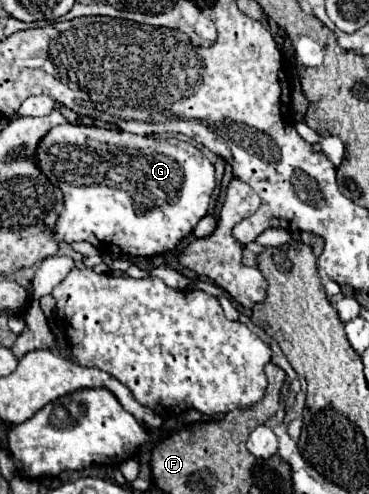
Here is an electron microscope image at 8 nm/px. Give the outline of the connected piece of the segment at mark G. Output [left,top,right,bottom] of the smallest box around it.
[34,123,216,257]

